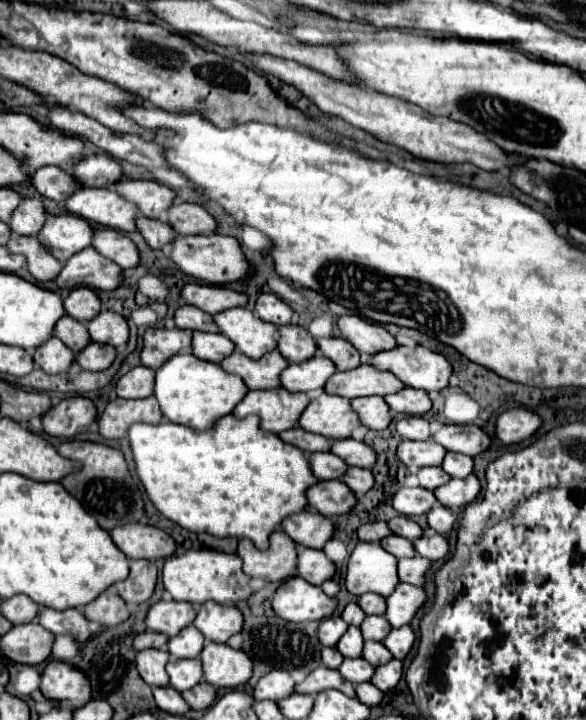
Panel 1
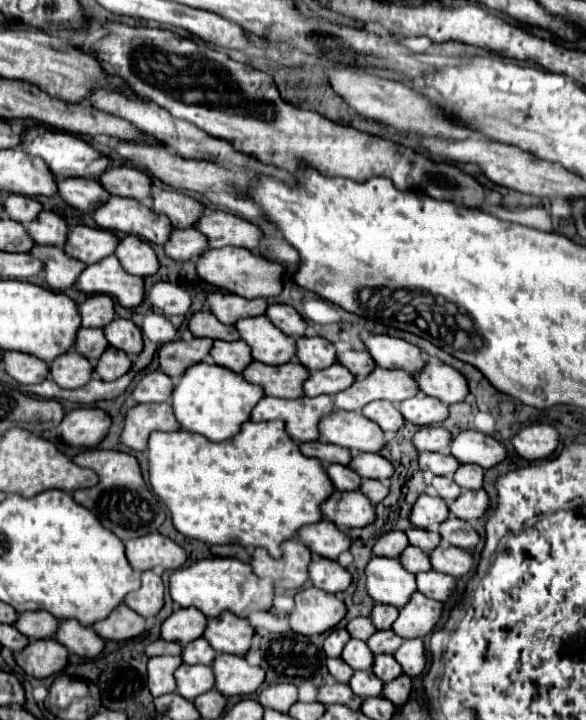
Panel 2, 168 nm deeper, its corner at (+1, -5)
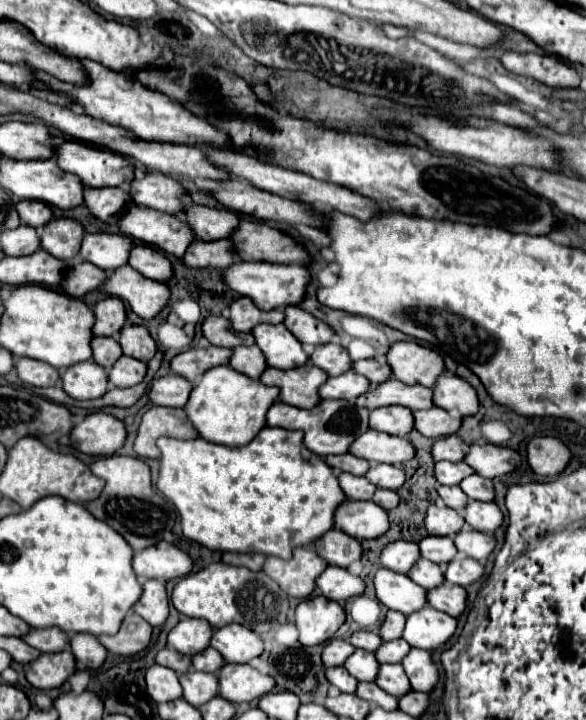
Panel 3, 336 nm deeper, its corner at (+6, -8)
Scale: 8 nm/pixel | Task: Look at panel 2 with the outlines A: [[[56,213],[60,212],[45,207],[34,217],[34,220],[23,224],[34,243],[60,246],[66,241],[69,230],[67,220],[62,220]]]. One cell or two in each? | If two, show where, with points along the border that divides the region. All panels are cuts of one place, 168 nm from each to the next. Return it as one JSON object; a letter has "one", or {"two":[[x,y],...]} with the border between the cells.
{"A":"one"}

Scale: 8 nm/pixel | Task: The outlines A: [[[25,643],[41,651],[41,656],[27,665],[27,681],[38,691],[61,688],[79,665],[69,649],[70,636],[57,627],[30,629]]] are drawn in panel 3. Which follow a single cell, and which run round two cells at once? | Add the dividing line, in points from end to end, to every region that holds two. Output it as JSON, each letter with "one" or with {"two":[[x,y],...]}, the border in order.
{"A":{"two":[[68,649],[43,652],[41,654]]}}

